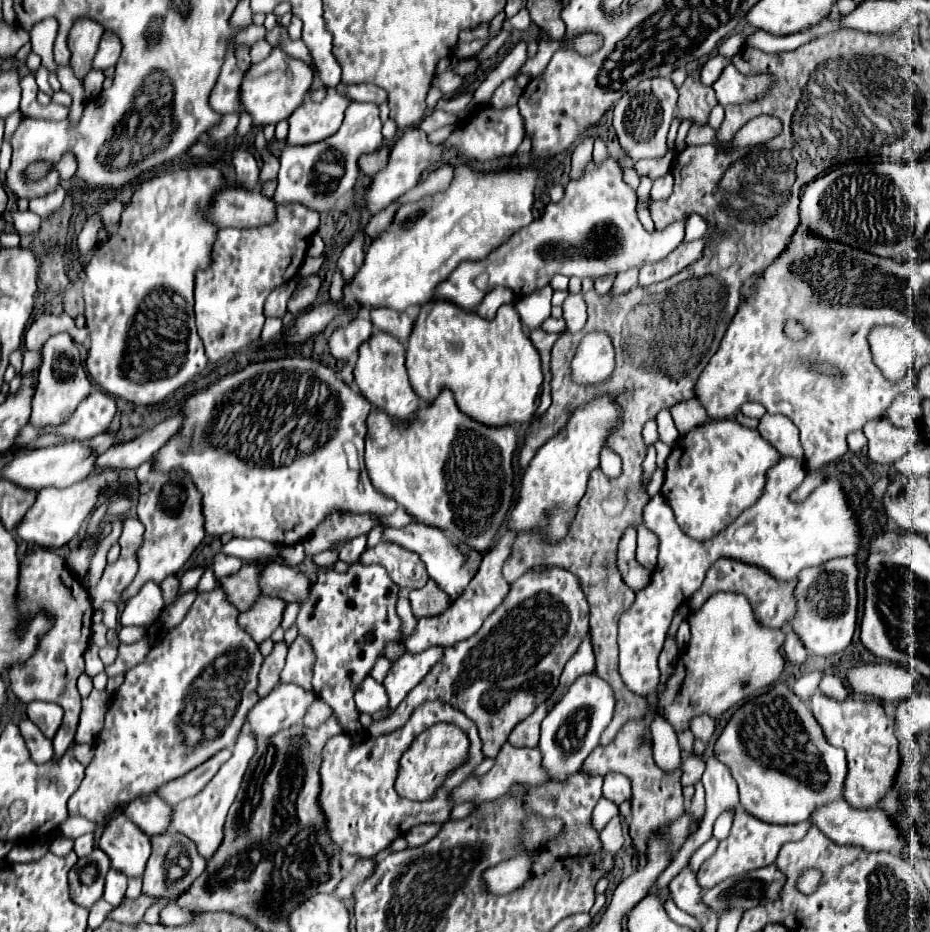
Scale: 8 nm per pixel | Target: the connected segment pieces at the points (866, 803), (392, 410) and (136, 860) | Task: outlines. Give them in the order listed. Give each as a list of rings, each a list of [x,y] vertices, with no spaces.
[[[822,692],[812,694],[810,710],[820,724],[828,744],[844,748],[848,774],[844,780],[844,800],[854,808],[874,808],[882,794],[892,786],[894,770],[898,770],[900,754],[894,736],[894,720],[884,714],[882,704],[864,700],[832,700]]]
[[[376,330],[366,342],[362,342],[358,350],[358,362],[354,368],[354,380],[362,396],[370,400],[370,404],[374,404],[376,408],[386,410],[390,416],[396,416],[400,420],[408,420],[414,414],[414,410],[422,404],[422,400],[414,394],[408,382],[404,368],[404,352],[406,348],[398,338],[394,338],[388,332]]]
[[[118,816],[102,832],[100,848],[110,856],[112,868],[128,878],[142,878],[152,854],[152,840],[126,816]]]

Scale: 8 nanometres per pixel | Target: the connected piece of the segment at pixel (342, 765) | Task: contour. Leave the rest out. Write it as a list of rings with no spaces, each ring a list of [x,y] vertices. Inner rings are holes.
[[[440,700],[434,702],[424,702],[406,726],[394,730],[392,734],[384,734],[380,738],[368,738],[366,742],[352,742],[348,734],[334,736],[328,744],[326,750],[322,752],[322,768],[320,768],[320,778],[322,778],[322,810],[326,810],[326,816],[330,820],[330,830],[334,834],[334,842],[342,846],[344,852],[348,854],[358,854],[360,858],[372,858],[386,850],[390,842],[398,836],[404,836],[410,828],[426,822],[442,824],[448,820],[450,814],[450,802],[448,794],[452,788],[460,786],[462,780],[466,780],[472,770],[484,760],[482,756],[482,742],[478,738],[478,730],[470,718],[466,718],[462,712],[454,710],[450,704],[444,704]],[[434,722],[454,722],[458,728],[466,728],[466,736],[470,740],[470,752],[466,762],[460,764],[444,782],[436,794],[426,800],[426,802],[414,802],[406,800],[396,794],[394,790],[394,780],[398,772],[398,758],[404,754],[404,750],[410,746],[410,742],[426,728],[430,728]]]

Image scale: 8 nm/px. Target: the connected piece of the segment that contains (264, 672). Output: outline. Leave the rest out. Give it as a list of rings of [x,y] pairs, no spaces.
[[[276,642],[272,654],[268,654],[262,663],[260,670],[260,684],[258,684],[258,694],[264,698],[270,690],[274,690],[274,686],[279,684],[280,672],[285,666],[286,656],[288,654],[288,646],[286,642]]]

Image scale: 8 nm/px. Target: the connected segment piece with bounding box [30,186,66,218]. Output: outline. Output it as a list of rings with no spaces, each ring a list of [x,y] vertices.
[[[56,186],[58,190],[52,190],[50,194],[46,196],[40,196],[40,198],[32,198],[30,200],[30,212],[38,214],[40,218],[46,218],[50,216],[56,208],[62,206],[64,202],[64,196],[66,196],[66,190],[62,186]]]

